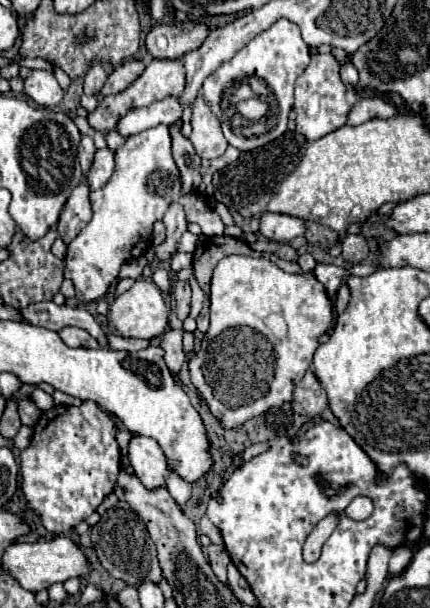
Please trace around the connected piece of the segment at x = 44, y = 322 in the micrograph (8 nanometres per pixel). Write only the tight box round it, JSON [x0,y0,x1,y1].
[21,302,109,348]

